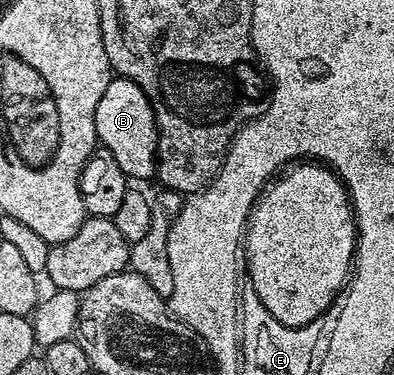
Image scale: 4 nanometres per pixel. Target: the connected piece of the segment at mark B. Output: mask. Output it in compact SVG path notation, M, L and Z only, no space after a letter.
M124 76L112 79L102 93L98 110L94 110L94 126L99 147L109 152L114 162L118 162L125 176L133 181L153 179L156 176L160 129L156 127L156 115L142 86L130 82Z

